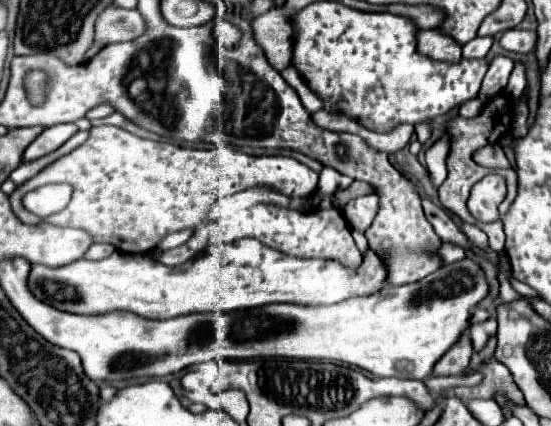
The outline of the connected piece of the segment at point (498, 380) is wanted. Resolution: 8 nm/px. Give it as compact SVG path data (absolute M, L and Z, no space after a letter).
M493 337L493 341L489 341L489 345L481 351L475 353L471 359L471 367L481 367L481 373L485 375L485 379L475 385L475 387L455 387L455 395L461 397L463 401L469 399L493 399L493 393L505 393L511 401L515 401L517 405L525 405L523 393L519 391L519 387L515 385L509 369L505 369L505 365L501 365L499 361L493 361L493 349L495 349L497 339Z

